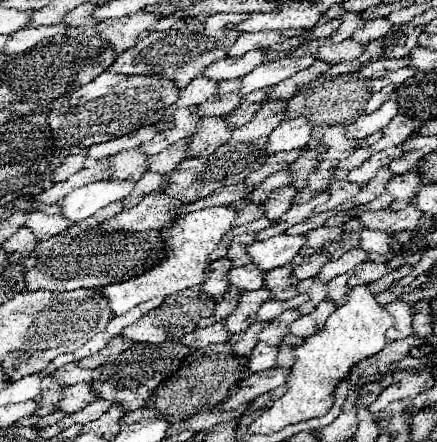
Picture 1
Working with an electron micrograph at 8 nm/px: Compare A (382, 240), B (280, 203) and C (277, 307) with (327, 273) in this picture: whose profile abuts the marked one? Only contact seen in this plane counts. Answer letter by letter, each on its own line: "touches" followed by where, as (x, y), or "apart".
A: touches (366, 251)
B: apart
C: apart

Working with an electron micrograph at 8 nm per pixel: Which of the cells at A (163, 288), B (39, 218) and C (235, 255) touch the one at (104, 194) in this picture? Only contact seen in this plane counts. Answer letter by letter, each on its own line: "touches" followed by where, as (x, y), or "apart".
A: apart
B: touches (68, 218)
C: apart

